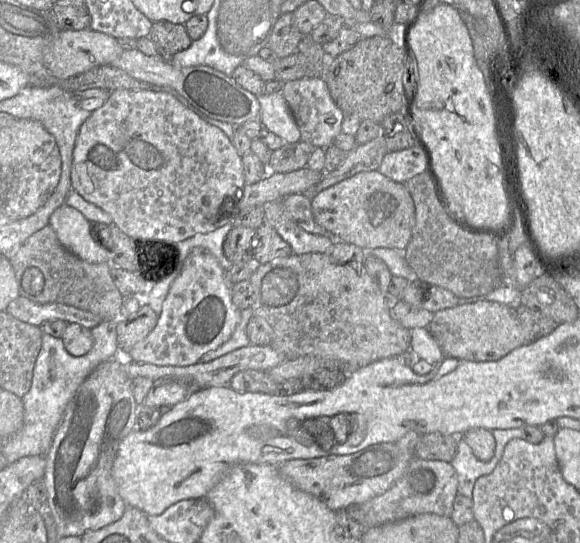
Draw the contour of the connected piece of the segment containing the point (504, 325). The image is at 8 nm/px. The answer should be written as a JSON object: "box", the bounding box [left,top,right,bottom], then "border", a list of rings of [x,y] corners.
{"box":[428,300,525,361],"border":[[[481,300],[476,303],[458,305],[434,313],[428,330],[437,342],[445,356],[451,356],[468,361],[496,361],[512,350],[525,344],[524,331],[516,317],[515,307],[509,307],[498,302]]]}

